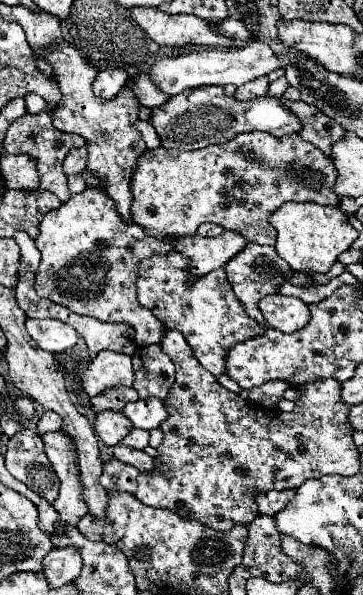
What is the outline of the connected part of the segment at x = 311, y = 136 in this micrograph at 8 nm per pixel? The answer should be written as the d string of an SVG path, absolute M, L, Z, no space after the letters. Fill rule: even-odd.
M280 97L280 101L286 107L290 107L290 111L294 111L302 119L304 127L300 131L300 137L304 141L316 145L318 149L322 149L328 157L330 157L330 145L334 145L338 139L346 137L346 129L342 125L338 125L334 119L330 119L324 113L320 113L312 105L306 105L304 101L290 103L284 97Z

